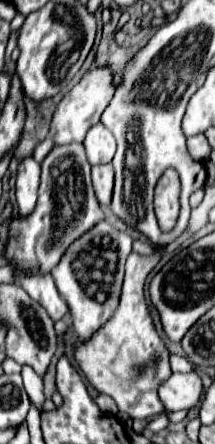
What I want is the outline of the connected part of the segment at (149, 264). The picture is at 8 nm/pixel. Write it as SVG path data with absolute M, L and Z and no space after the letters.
M132 252L126 262L126 276L122 284L120 304L114 316L90 336L90 340L78 340L74 344L74 358L80 370L86 374L88 382L102 394L108 394L116 400L118 410L130 418L150 418L164 412L164 406L158 398L158 384L170 376L168 368L168 348L158 336L148 304L144 298L144 280L158 264L160 256L142 256Z

